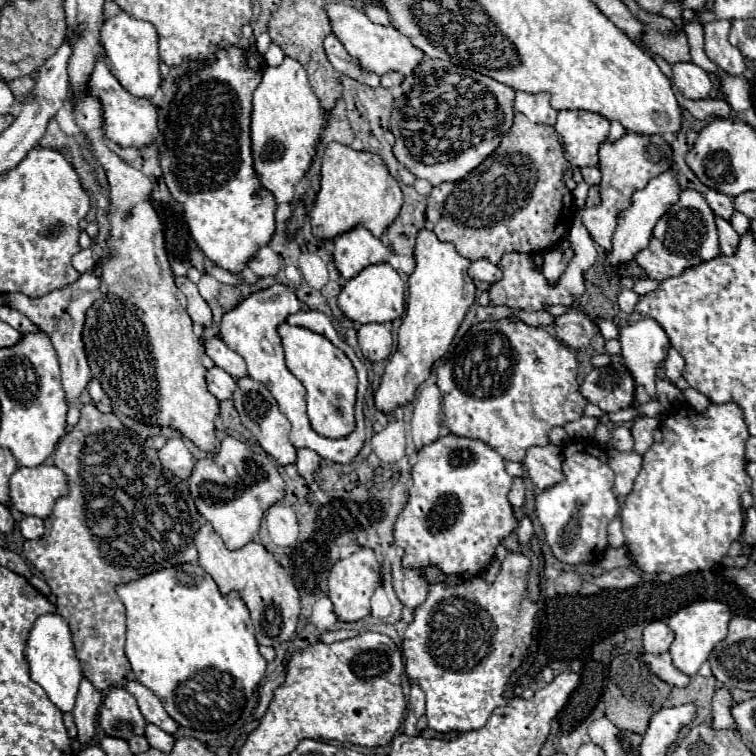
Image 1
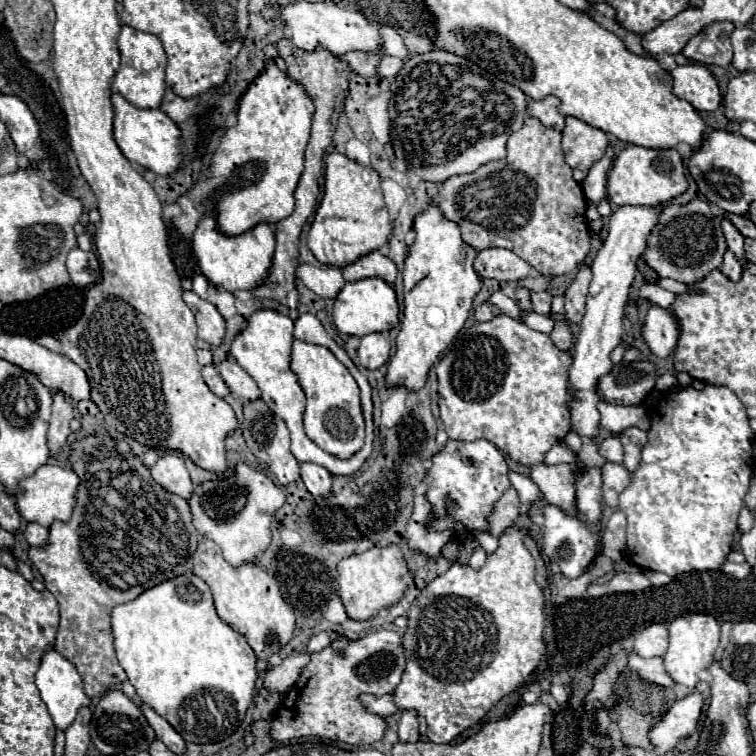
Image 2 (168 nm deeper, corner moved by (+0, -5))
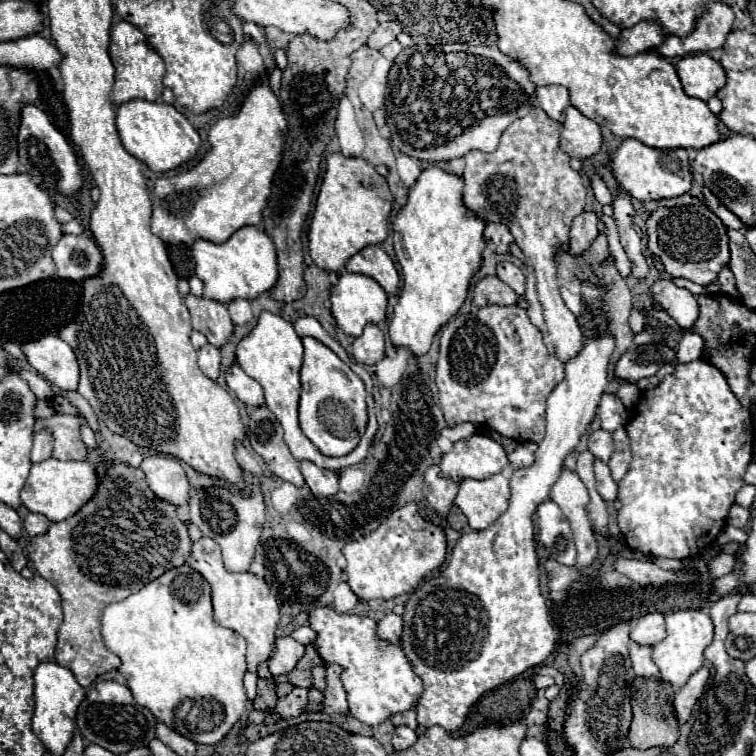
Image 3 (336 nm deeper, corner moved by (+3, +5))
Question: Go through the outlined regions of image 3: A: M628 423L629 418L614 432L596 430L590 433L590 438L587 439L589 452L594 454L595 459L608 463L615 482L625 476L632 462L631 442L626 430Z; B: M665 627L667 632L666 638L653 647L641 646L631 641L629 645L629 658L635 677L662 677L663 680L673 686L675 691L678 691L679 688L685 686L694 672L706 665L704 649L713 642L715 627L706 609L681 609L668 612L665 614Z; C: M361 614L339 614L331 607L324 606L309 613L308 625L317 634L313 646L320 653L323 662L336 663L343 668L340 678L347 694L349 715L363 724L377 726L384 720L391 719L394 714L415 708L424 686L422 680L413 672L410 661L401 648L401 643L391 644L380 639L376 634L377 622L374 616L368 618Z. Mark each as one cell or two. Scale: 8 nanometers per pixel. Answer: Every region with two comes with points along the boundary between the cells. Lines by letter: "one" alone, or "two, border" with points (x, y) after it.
A: two, border (611, 432), (613, 451), (608, 462)
B: two, border (653, 647), (651, 657), (659, 669), (659, 676)
C: one

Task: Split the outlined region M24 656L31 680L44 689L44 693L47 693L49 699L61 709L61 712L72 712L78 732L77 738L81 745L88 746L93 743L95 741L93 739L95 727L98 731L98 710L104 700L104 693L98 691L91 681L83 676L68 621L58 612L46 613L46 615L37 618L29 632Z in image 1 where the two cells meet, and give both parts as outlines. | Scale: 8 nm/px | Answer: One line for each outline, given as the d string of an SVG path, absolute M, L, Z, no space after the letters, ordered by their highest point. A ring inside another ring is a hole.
M58 612L46 613L37 618L29 632L24 656L31 680L44 689L44 693L47 693L61 712L73 712L83 672L75 652L68 621Z
M83 676L72 712L78 732L77 738L83 746L88 746L95 741L93 733L95 733L95 727L98 731L98 710L102 700L104 700L104 693L98 691L91 681Z

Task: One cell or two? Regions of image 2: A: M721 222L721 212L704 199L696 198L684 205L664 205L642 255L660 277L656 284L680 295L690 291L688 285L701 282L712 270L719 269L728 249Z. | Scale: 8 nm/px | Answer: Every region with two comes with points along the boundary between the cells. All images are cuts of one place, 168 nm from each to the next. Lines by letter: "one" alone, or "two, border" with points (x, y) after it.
A: two, border (660, 278), (671, 277), (683, 281), (687, 285)

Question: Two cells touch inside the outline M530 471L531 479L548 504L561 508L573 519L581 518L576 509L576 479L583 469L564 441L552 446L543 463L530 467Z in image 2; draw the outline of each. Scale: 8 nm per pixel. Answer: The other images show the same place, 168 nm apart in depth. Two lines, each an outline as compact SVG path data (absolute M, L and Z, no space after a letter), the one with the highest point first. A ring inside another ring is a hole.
M564 441L559 442L559 444L555 444L552 446L551 450L547 452L545 458L543 459L543 463L547 466L558 465L558 464L572 464L576 463L576 455L573 454L573 451L564 443Z
M578 462L557 466L539 463L530 467L530 471L531 479L548 504L561 508L573 519L581 518L576 509L576 479L582 474L583 469Z

